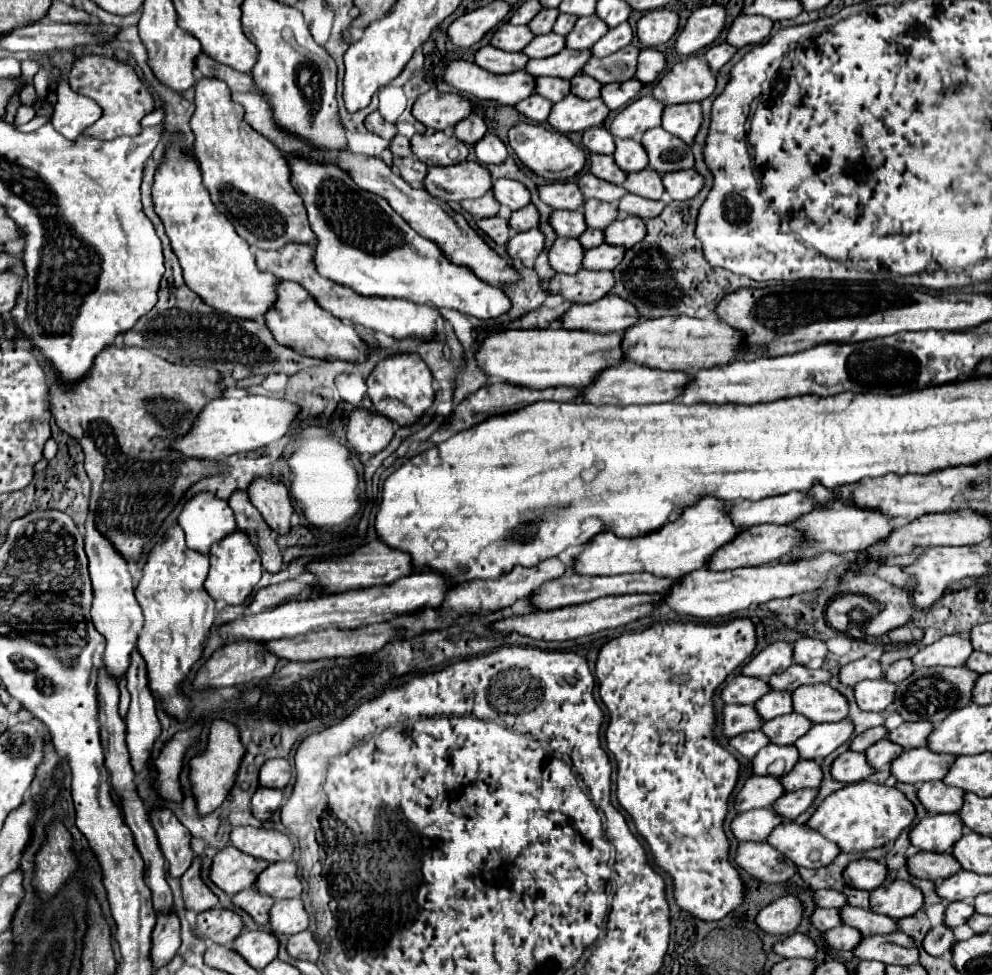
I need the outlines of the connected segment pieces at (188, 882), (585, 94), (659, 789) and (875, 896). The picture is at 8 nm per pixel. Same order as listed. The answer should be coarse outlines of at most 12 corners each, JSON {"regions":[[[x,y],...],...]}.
{"regions":[[[201,858],[181,876],[187,910],[215,908],[217,896],[201,880]],[[587,74],[573,76],[571,94],[601,96],[601,84]],[[659,622],[605,642],[617,800],[717,922],[747,886],[723,832],[739,762],[717,686],[755,624]],[[905,880],[871,892],[871,910],[895,920],[917,914],[923,892]]]}

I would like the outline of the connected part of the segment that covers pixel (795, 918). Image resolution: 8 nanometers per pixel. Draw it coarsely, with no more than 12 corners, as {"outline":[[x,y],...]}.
{"outline":[[785,894],[765,906],[755,922],[769,934],[793,934],[803,904]]}

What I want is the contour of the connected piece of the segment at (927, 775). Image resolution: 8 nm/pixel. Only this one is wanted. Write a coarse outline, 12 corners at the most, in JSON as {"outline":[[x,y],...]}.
{"outline":[[905,750],[891,764],[899,782],[943,780],[953,756]]}

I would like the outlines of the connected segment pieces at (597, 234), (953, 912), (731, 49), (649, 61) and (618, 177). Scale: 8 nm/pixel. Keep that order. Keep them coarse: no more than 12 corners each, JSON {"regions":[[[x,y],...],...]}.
{"regions":[[[587,228],[579,242],[583,248],[595,248],[605,242],[605,232]],[[967,902],[949,904],[945,924],[965,924],[975,906]],[[723,42],[709,48],[705,58],[717,72],[737,52],[735,46]],[[655,48],[641,50],[637,76],[653,84],[665,70],[665,54]],[[591,156],[591,172],[613,184],[623,184],[627,174],[613,156]]]}

